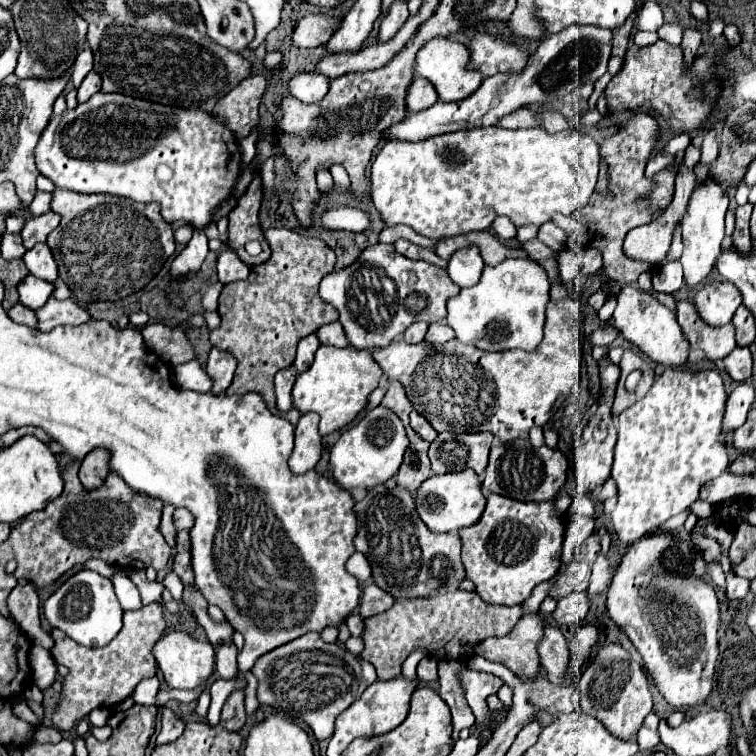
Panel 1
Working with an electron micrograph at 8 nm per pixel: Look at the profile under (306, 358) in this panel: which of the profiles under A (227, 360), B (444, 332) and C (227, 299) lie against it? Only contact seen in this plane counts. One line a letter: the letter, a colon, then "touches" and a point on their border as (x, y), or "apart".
A: apart
B: apart
C: touches (298, 343)

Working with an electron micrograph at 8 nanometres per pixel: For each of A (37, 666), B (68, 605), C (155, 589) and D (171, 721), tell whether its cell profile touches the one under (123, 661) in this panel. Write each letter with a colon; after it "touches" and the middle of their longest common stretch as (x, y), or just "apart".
A: touches (52, 657)
B: touches (90, 646)
C: touches (149, 604)
D: apart

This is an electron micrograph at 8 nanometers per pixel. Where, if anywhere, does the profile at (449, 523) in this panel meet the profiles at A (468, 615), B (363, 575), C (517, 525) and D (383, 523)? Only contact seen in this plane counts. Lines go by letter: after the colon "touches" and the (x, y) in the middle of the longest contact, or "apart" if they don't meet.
A: apart
B: apart
C: touches (480, 517)
D: touches (424, 521)

